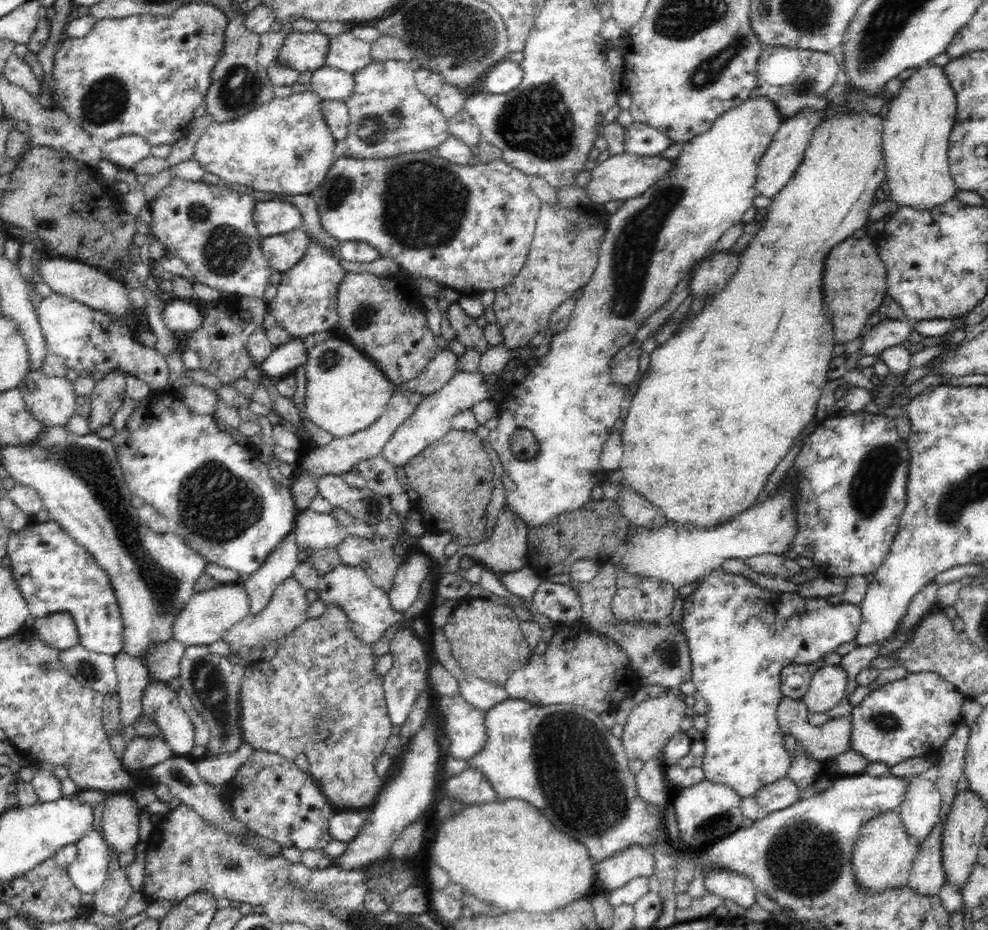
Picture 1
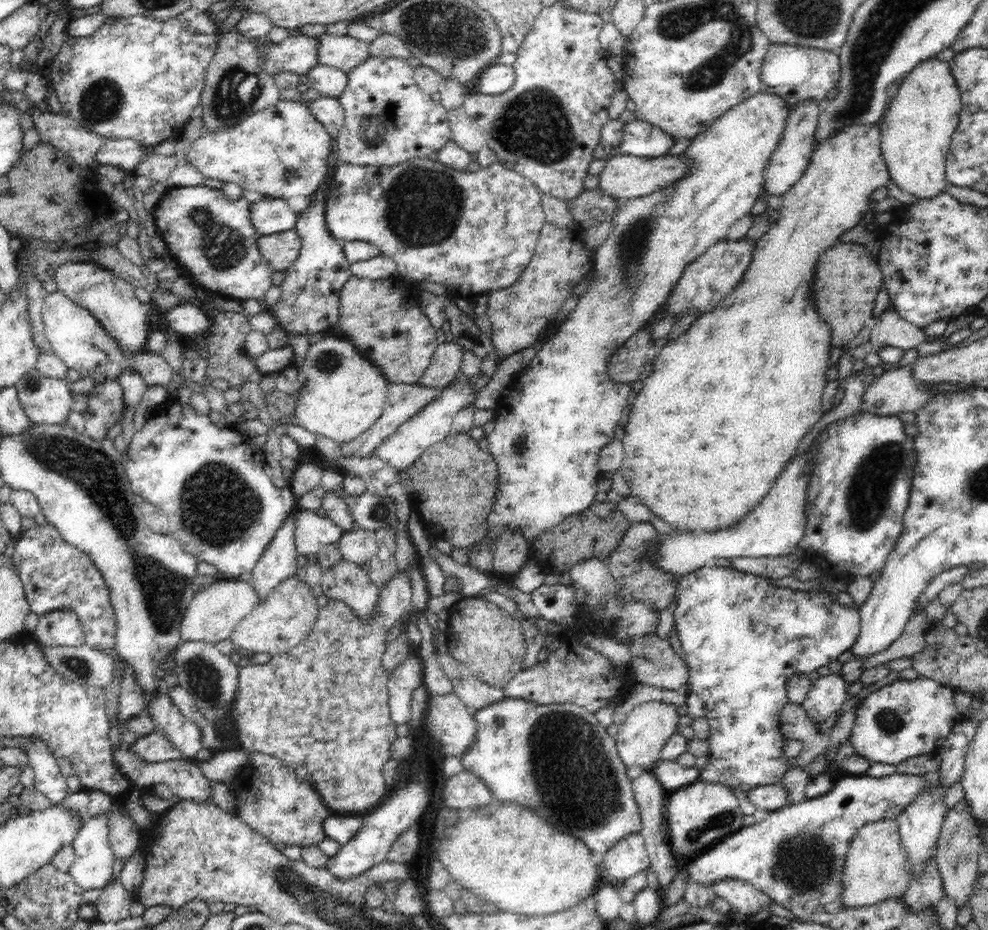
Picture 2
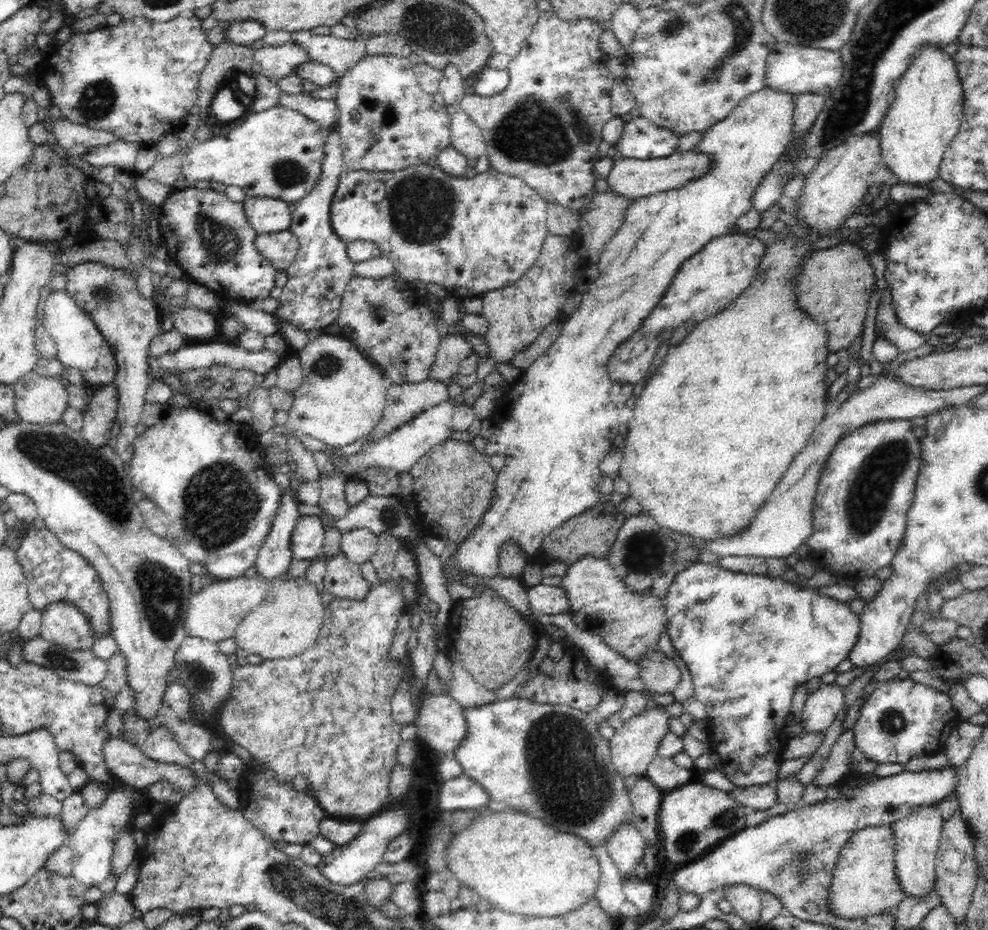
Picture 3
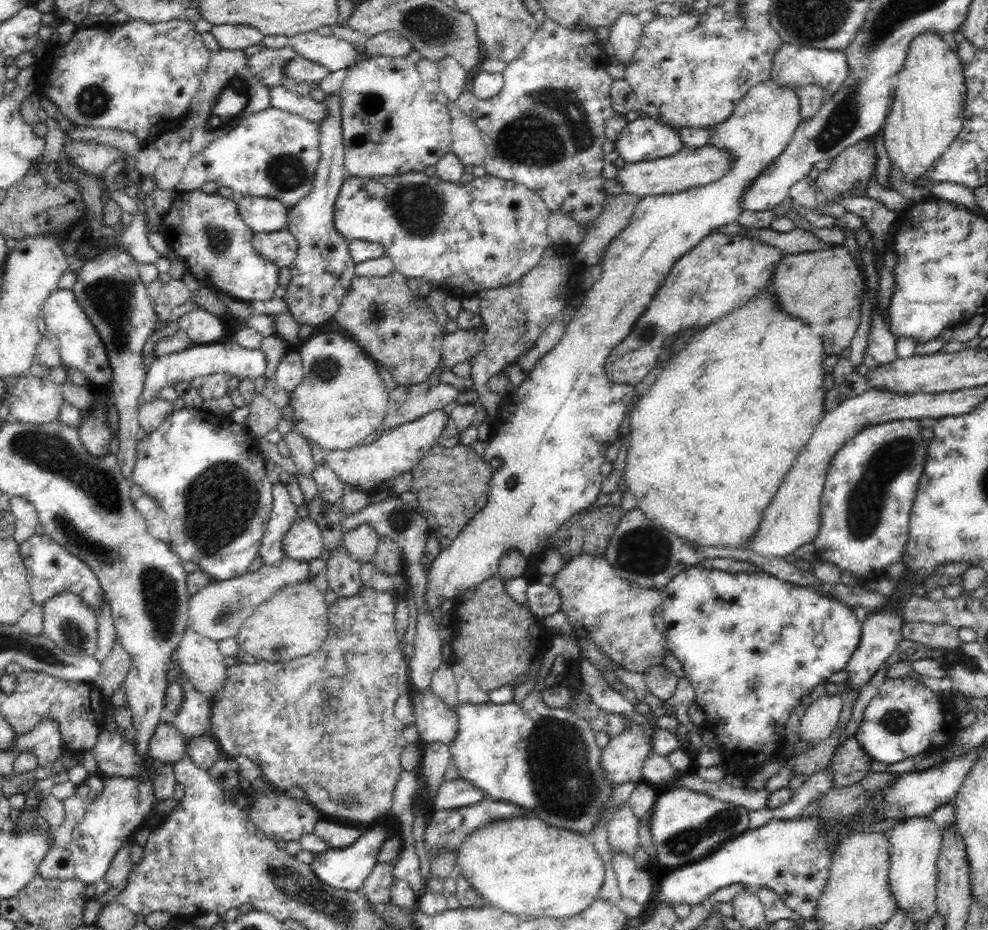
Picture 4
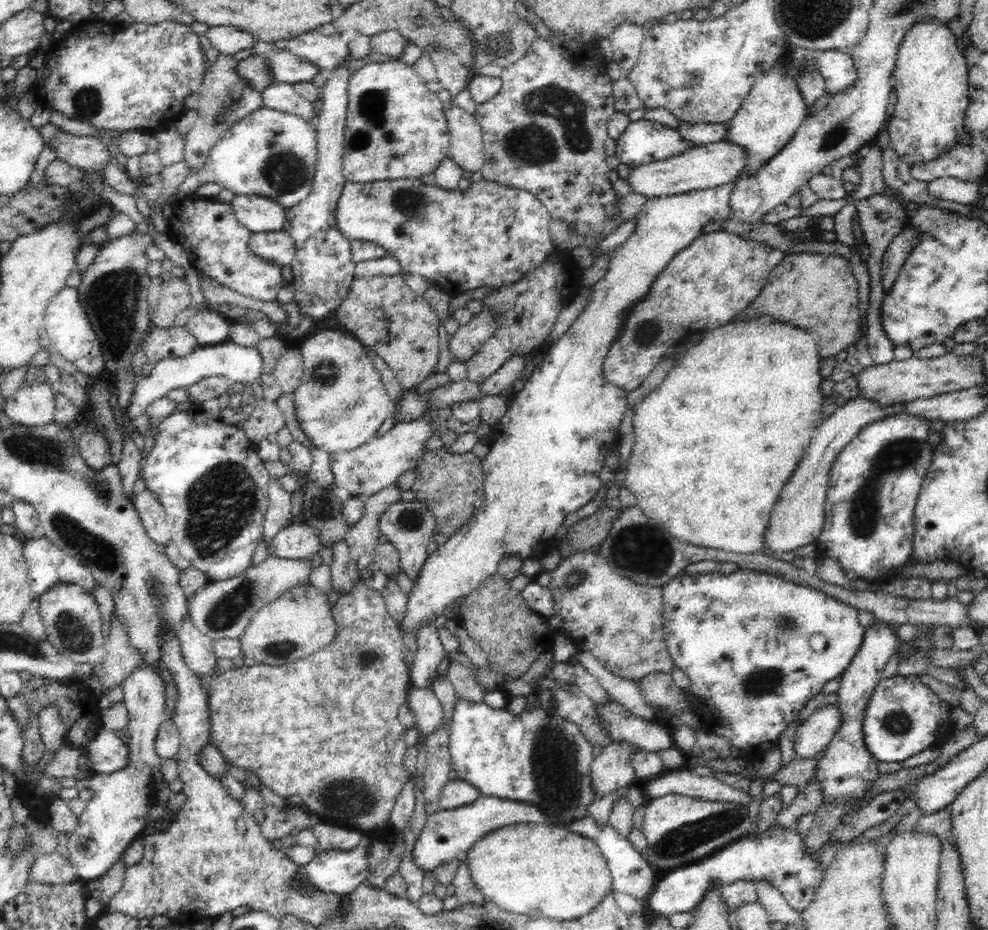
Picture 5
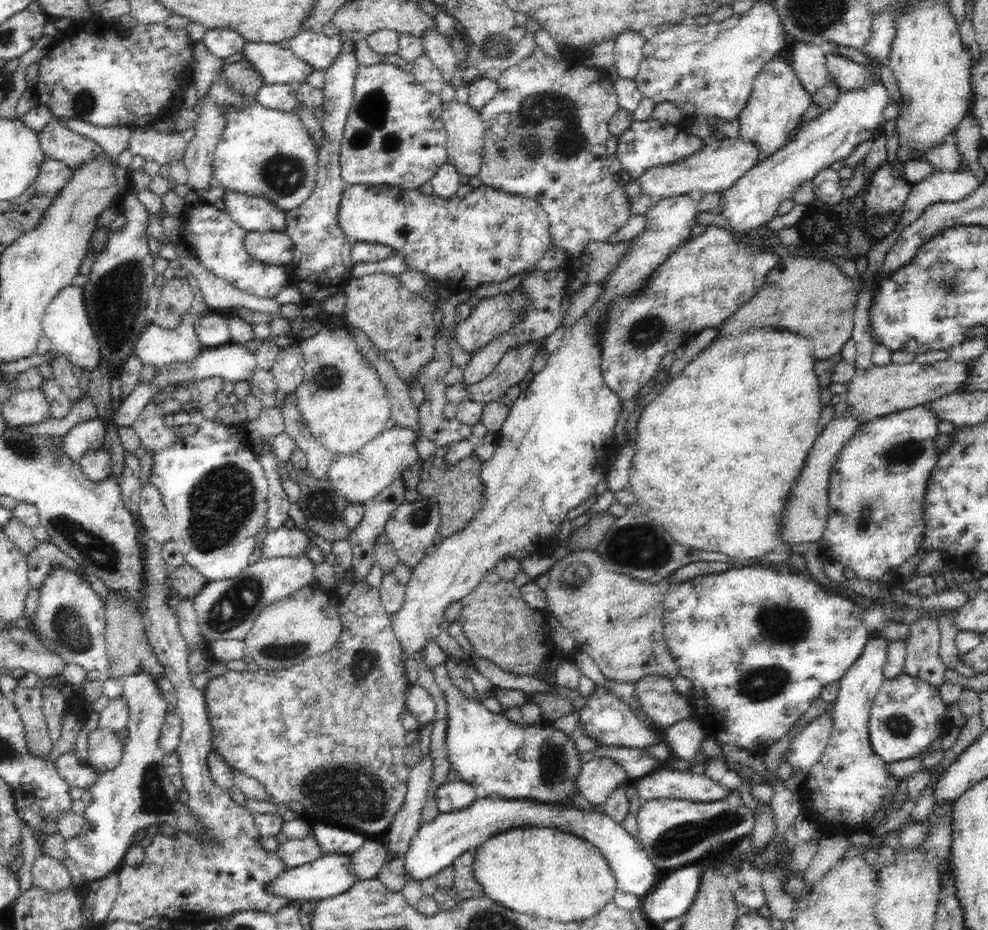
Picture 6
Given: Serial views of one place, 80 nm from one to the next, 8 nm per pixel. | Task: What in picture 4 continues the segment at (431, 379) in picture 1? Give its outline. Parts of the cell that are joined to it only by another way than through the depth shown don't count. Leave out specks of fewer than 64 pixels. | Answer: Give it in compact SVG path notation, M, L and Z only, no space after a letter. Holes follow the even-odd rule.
M486 327L477 329L458 329L453 333L445 334L441 344L441 360L444 370L451 370L460 362L472 359L483 344L486 336Z

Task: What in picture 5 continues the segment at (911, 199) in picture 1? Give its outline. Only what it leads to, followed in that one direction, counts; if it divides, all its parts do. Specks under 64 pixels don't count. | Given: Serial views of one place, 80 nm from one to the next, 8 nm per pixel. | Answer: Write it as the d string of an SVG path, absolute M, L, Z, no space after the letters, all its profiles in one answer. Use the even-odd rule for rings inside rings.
M920 19L904 33L892 76L898 102L896 102L894 114L888 119L888 131L890 146L908 166L937 158L938 154L942 154L942 150L955 144L956 136L963 130L965 113L969 106L968 70L966 57L958 46L958 37L954 35L948 22L944 23L938 19L927 21Z

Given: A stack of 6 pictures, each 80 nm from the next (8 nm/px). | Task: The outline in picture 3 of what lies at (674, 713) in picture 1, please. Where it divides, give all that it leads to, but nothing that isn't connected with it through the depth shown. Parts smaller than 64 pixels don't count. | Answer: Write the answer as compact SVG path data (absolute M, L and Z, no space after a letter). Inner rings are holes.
M648 707L629 718L620 730L616 730L609 742L611 763L620 776L643 776L647 772L650 761L658 755L658 747L662 737L669 731L668 720L672 718L662 709Z

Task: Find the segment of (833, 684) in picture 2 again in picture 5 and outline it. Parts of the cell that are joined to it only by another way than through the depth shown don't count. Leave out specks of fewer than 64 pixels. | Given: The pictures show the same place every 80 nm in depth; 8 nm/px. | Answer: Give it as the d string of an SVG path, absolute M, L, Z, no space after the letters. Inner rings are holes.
M837 704L822 705L817 708L797 728L794 750L798 758L812 758L820 754L834 738L841 723Z

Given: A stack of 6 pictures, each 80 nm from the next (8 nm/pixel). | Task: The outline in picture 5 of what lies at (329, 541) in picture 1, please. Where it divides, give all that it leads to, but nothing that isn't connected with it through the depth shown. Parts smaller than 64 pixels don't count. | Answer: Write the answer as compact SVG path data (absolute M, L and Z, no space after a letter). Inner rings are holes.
M303 521L285 526L269 542L270 555L277 560L309 561L322 545L317 534L316 528Z

